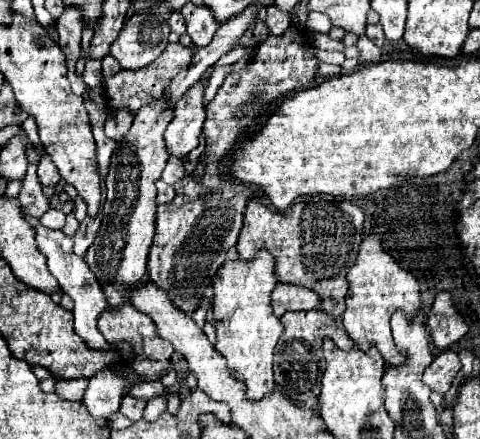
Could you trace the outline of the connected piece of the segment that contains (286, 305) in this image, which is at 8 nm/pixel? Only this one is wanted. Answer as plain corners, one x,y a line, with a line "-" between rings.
278,282
272,292
272,308
278,318
286,310
314,310
318,306
322,306
322,298
310,288

